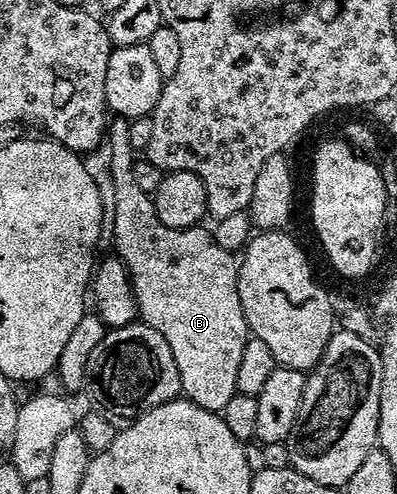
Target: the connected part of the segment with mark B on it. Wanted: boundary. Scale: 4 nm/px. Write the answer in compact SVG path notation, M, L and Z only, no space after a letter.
M113 117L106 131L106 144L112 149L110 168L114 184L114 232L111 245L116 246L115 257L128 269L139 321L162 332L166 344L170 344L170 352L174 352L183 397L207 410L223 412L226 403L236 394L238 367L250 337L242 300L238 300L238 262L233 251L218 248L211 229L204 230L203 225L185 230L166 228L166 224L158 220L152 195L142 192L134 180L134 151L130 144L128 123L127 118Z

